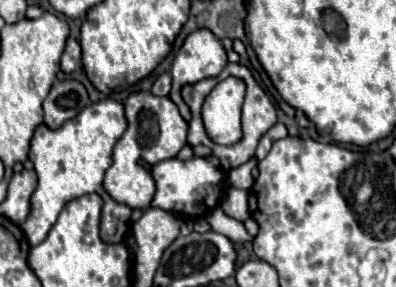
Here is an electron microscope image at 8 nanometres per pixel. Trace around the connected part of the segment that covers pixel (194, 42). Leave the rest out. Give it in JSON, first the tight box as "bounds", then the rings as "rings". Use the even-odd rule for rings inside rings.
{"bounds":[169,28,227,120],"rings":[[[199,28],[197,32],[191,32],[185,38],[183,46],[173,58],[173,66],[171,66],[173,84],[169,94],[169,98],[177,104],[185,120],[191,120],[191,112],[189,112],[189,106],[181,100],[181,94],[179,94],[181,86],[217,76],[225,68],[225,64],[227,64],[225,48],[221,40],[213,36],[213,32],[205,32],[205,28]]]}

